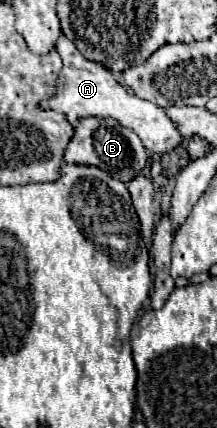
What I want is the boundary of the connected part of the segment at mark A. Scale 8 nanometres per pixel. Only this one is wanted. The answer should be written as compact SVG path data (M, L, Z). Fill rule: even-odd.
M60 35L58 43L56 43L56 51L60 53L64 65L56 79L54 95L40 101L40 109L62 113L62 115L66 115L66 119L70 123L74 123L76 119L82 119L82 117L90 117L90 115L92 117L112 117L120 125L132 129L150 153L166 153L182 143L182 135L176 131L174 123L164 115L162 107L128 93L122 85L118 85L112 79L112 75L106 71L104 65L84 59L80 55L80 51L76 49L76 45L66 35Z

